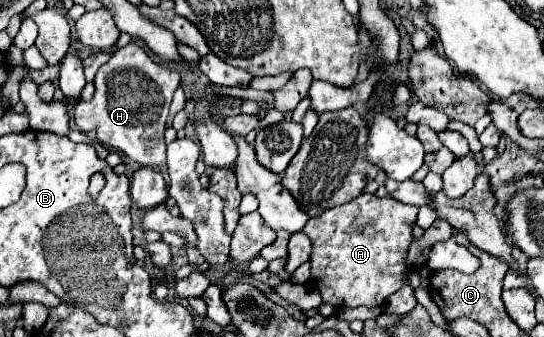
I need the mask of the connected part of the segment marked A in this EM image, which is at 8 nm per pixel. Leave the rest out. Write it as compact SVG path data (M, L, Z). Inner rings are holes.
M363 193L347 205L333 207L309 219L303 233L313 245L309 259L311 283L319 289L323 303L333 307L381 307L385 299L405 283L421 287L421 277L415 271L407 271L405 265L417 211L417 207L405 205L393 197L379 199L377 195ZM363 219L371 221L365 225Z

